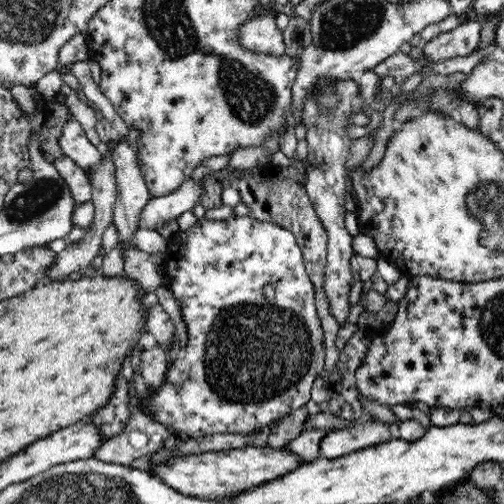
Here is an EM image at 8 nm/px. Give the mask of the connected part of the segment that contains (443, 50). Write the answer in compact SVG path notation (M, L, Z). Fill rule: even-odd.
M470 19L454 30L440 33L434 40L426 41L423 56L431 62L444 62L455 56L468 56L477 50L483 19Z

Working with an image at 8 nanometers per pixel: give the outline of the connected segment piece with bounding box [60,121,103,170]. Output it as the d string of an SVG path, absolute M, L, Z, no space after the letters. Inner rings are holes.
M70 121L63 126L60 145L65 156L85 170L96 167L103 159L103 155L88 141L82 125L76 121Z

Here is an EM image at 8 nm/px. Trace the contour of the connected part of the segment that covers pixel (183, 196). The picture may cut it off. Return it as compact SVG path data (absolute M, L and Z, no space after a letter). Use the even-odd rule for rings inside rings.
M187 179L181 186L167 196L152 197L142 210L140 229L160 230L166 223L174 223L182 213L192 210L200 205L202 183Z

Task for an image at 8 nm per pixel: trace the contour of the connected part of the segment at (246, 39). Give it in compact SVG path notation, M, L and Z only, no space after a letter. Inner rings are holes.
M274 11L250 18L238 30L242 45L255 53L286 57L282 31L276 25Z

